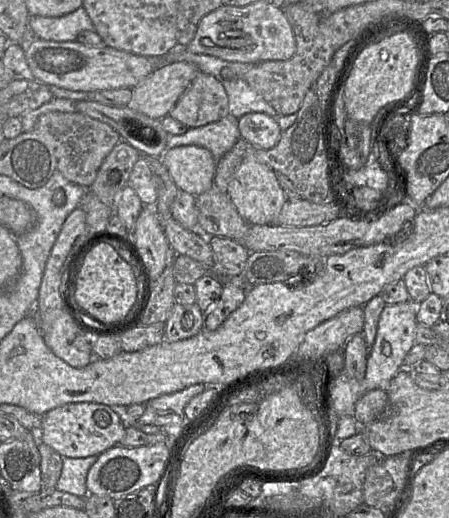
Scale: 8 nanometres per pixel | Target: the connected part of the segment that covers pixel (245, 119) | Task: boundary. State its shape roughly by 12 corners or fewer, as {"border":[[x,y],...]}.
{"border":[[261,112],[238,118],[240,136],[261,149],[280,140],[276,118]]}

